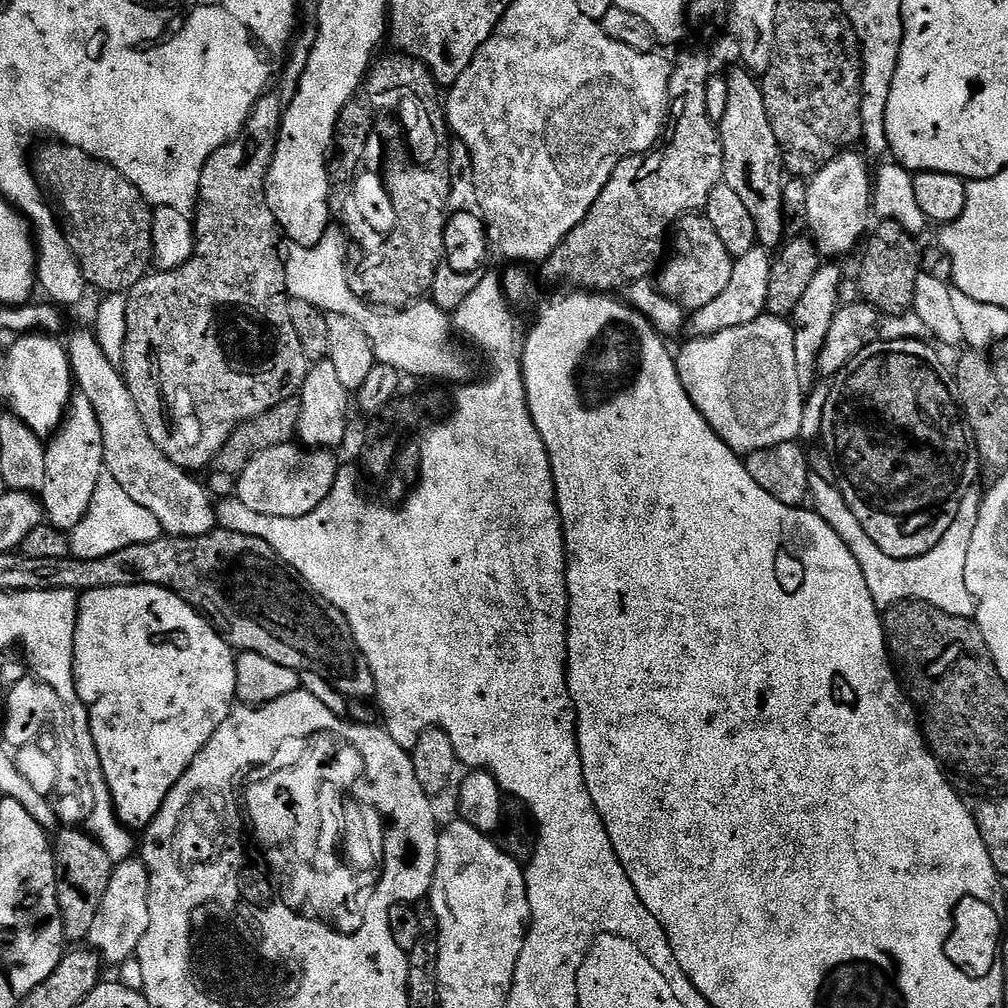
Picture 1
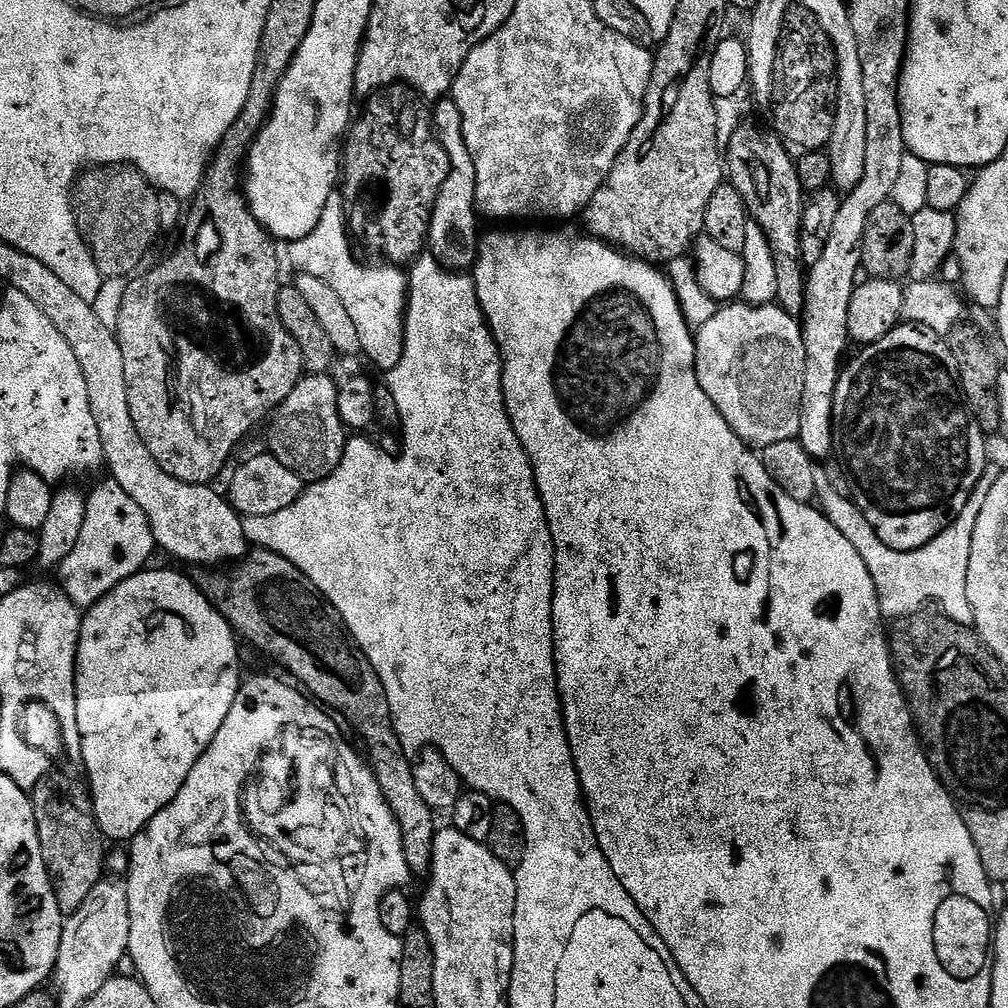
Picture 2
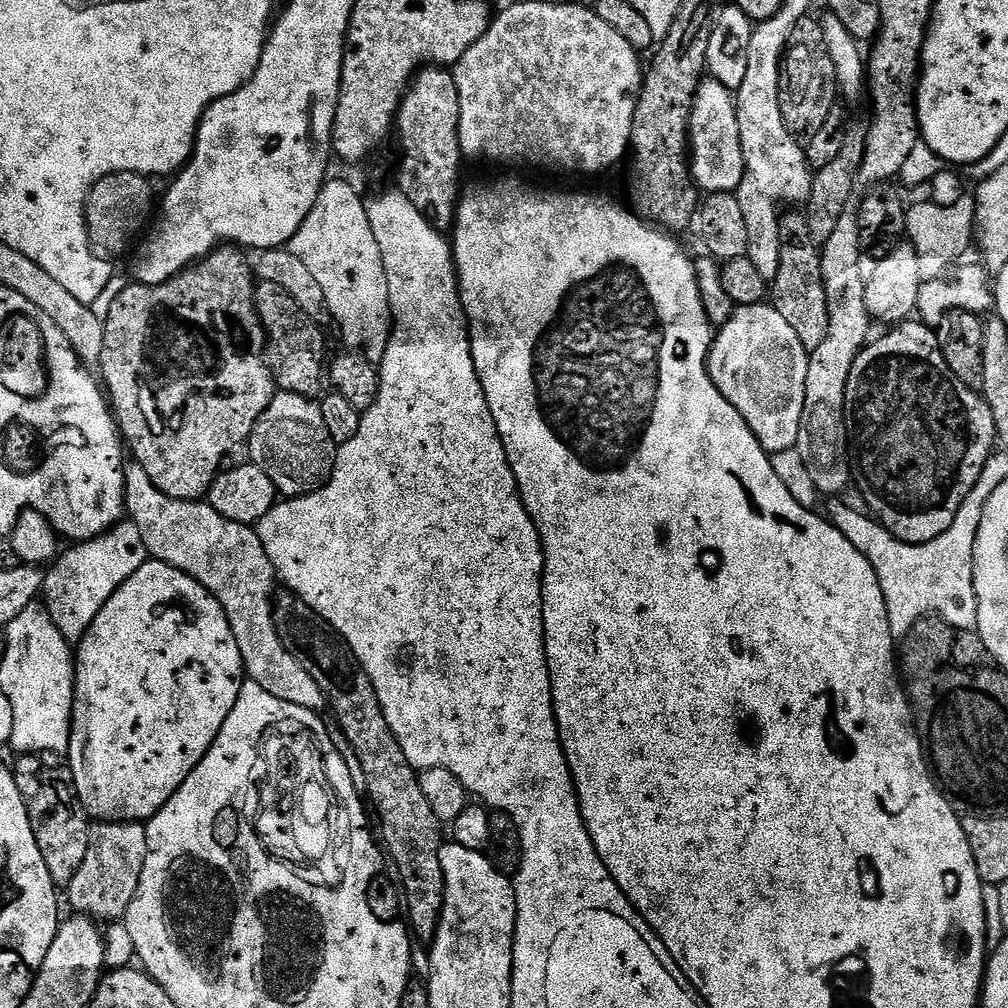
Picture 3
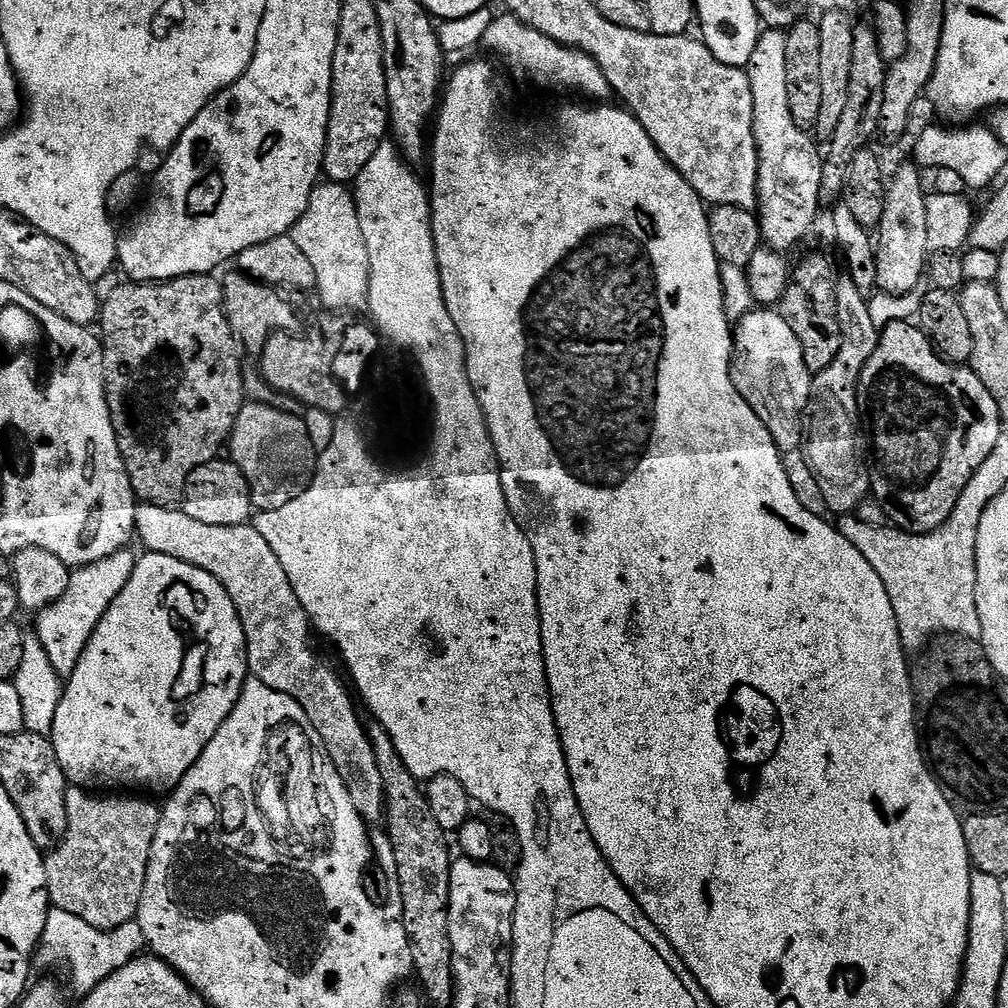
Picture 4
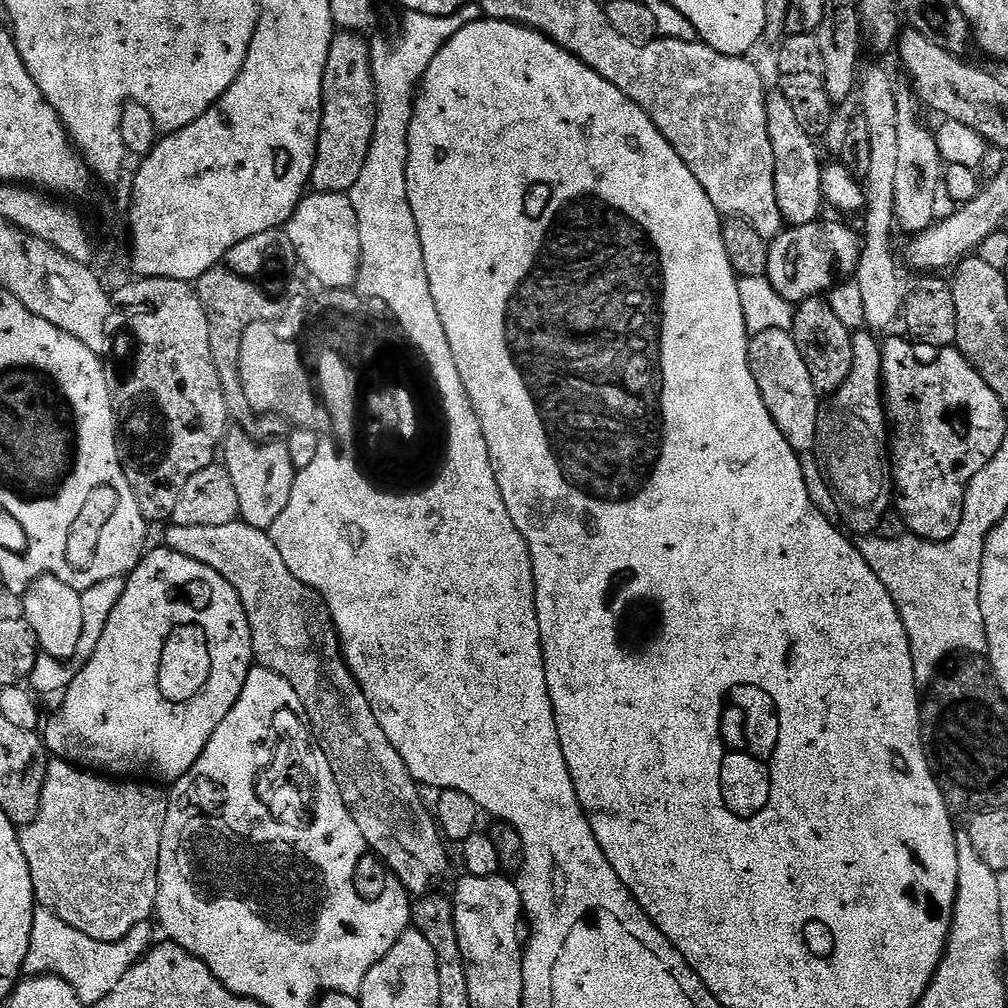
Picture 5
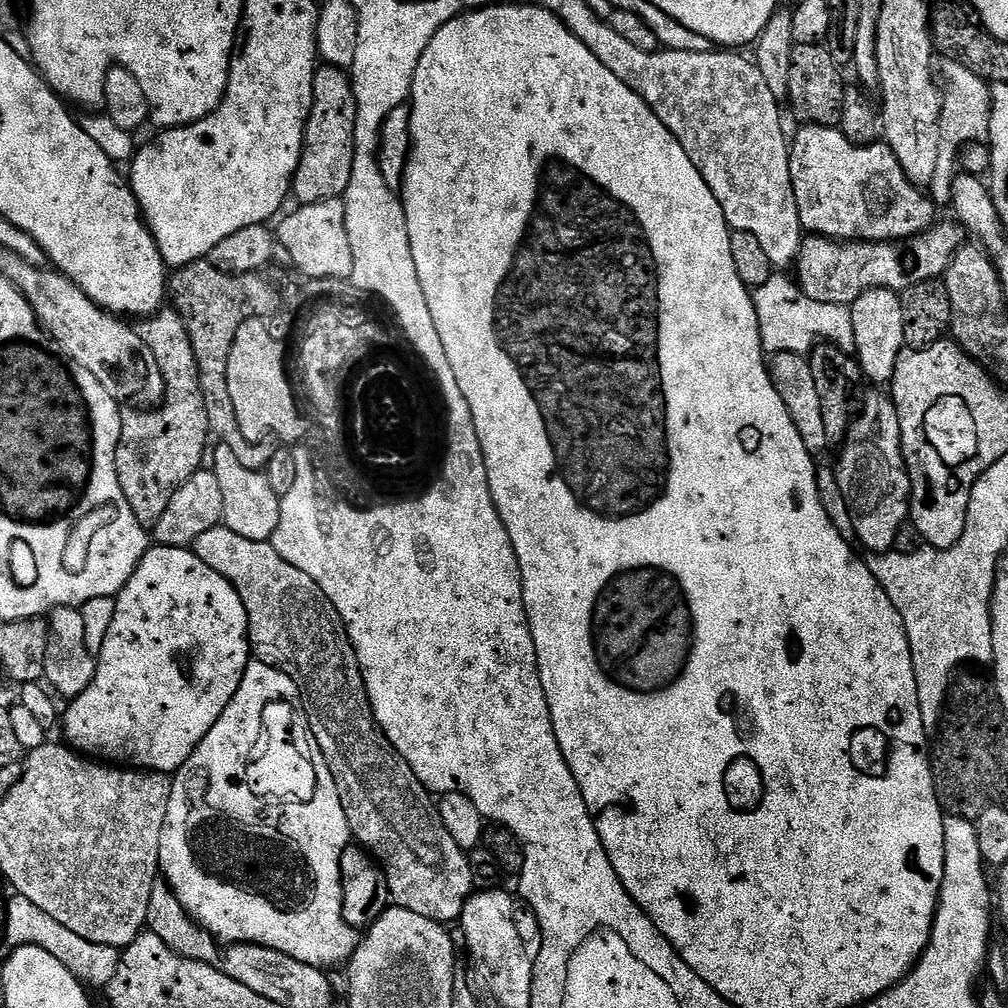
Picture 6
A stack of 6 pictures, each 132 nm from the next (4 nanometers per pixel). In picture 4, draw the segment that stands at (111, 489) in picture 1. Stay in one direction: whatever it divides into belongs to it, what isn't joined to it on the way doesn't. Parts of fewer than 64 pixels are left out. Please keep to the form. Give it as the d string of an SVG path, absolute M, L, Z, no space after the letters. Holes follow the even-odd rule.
M125 550L83 564L72 572L70 586L66 586L66 594L62 594L58 602L35 613L34 634L42 642L54 670L60 677L71 676L74 666L78 666L78 658L82 658L82 650L86 650L86 642L90 642L98 622L102 622L102 614L110 610L110 602L114 602L114 598L122 594L122 586L130 582L130 574L134 574L137 559L137 553Z

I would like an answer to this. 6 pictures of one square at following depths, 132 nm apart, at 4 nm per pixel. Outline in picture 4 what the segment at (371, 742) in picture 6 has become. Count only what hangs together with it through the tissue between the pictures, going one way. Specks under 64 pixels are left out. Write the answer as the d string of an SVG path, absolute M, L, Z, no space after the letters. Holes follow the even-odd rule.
M137 503L136 506L136 530L135 535L141 540L143 546L149 552L157 552L158 554L166 554L170 558L178 558L182 562L190 562L190 566L198 566L202 570L206 570L206 574L214 574L214 578L218 578L218 582L222 582L222 586L226 586L226 594L230 594L230 598L234 602L234 606L240 615L242 622L242 630L246 634L246 642L248 643L248 671L251 679L262 682L266 686L270 686L270 690L278 690L282 694L286 694L290 698L294 698L294 702L298 702L298 706L302 706L302 710L306 710L306 718L310 718L310 726L314 726L314 730L318 730L318 734L322 738L322 742L326 746L326 754L330 754L330 762L334 762L334 766L338 770L338 774L342 778L342 782L346 786L346 790L350 794L350 798L354 802L354 810L358 810L358 814L369 825L375 826L376 823L385 819L384 811L384 787L382 786L382 774L378 771L378 762L374 758L374 750L372 743L366 731L365 721L360 721L360 716L356 713L357 701L354 699L353 693L350 691L349 685L339 680L322 661L316 657L316 652L312 649L312 636L314 637L314 629L308 619L306 610L302 610L302 602L298 602L298 594L294 594L294 586L290 586L290 578L286 578L286 570L282 570L282 562L278 562L278 554L274 554L274 550L270 550L270 542L266 542L266 538L262 538L262 534L258 534L255 526L248 524L239 524L238 526L206 526L206 522L198 522L195 518L190 518L190 514L186 514L183 510L176 506L165 506L162 504L146 504Z

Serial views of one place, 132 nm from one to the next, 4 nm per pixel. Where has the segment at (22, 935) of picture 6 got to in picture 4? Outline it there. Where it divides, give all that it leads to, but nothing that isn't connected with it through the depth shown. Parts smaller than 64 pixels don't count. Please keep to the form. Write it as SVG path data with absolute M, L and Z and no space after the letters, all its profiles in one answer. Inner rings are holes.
M49 907L46 930L42 930L34 964L37 969L49 968L50 971L57 972L52 974L61 981L68 980L67 987L72 987L77 992L77 997L83 998L102 982L106 982L106 978L110 978L114 970L122 970L126 962L135 960L145 948L144 935L139 924L135 922L117 928L95 928L90 926L90 922L82 922L78 914Z

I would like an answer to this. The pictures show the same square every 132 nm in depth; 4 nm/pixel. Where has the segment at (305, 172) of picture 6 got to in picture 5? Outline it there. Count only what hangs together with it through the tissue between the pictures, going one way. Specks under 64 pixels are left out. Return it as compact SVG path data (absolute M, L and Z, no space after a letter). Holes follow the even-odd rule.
M337 31L330 42L330 54L324 67L322 82L322 118L320 141L316 147L316 161L311 187L317 192L351 193L366 154L370 154L376 133L376 87L372 77L372 50L369 41L355 32Z

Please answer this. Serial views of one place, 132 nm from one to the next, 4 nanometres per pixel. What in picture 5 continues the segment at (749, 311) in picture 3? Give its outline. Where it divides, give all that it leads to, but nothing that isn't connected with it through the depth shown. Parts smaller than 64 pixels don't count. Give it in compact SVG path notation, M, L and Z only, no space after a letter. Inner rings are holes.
M766 330L766 334L752 336L748 345L748 361L758 382L762 402L766 402L766 410L770 410L770 418L774 418L778 430L782 430L786 442L790 442L798 454L811 453L816 446L822 400L814 390L810 370L806 370L806 362L791 331Z

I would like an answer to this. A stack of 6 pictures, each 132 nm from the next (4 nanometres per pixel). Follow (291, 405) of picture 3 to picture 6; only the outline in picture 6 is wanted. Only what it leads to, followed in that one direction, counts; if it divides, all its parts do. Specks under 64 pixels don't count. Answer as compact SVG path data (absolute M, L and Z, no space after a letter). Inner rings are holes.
M217 443L215 448L210 456L210 471L218 478L218 487L222 490L223 527L234 530L234 534L242 538L250 538L250 542L271 541L274 530L278 530L280 496L274 492L267 475L263 471L246 470L230 446Z

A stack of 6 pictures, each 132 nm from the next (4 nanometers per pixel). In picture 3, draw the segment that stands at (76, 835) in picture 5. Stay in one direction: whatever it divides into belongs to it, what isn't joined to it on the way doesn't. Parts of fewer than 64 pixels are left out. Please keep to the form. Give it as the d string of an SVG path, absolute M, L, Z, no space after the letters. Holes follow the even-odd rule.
M113 820L97 823L91 834L86 858L78 866L78 874L66 885L68 900L77 913L100 922L116 922L128 913L130 902L134 902L142 866L146 866L146 827L140 822Z

